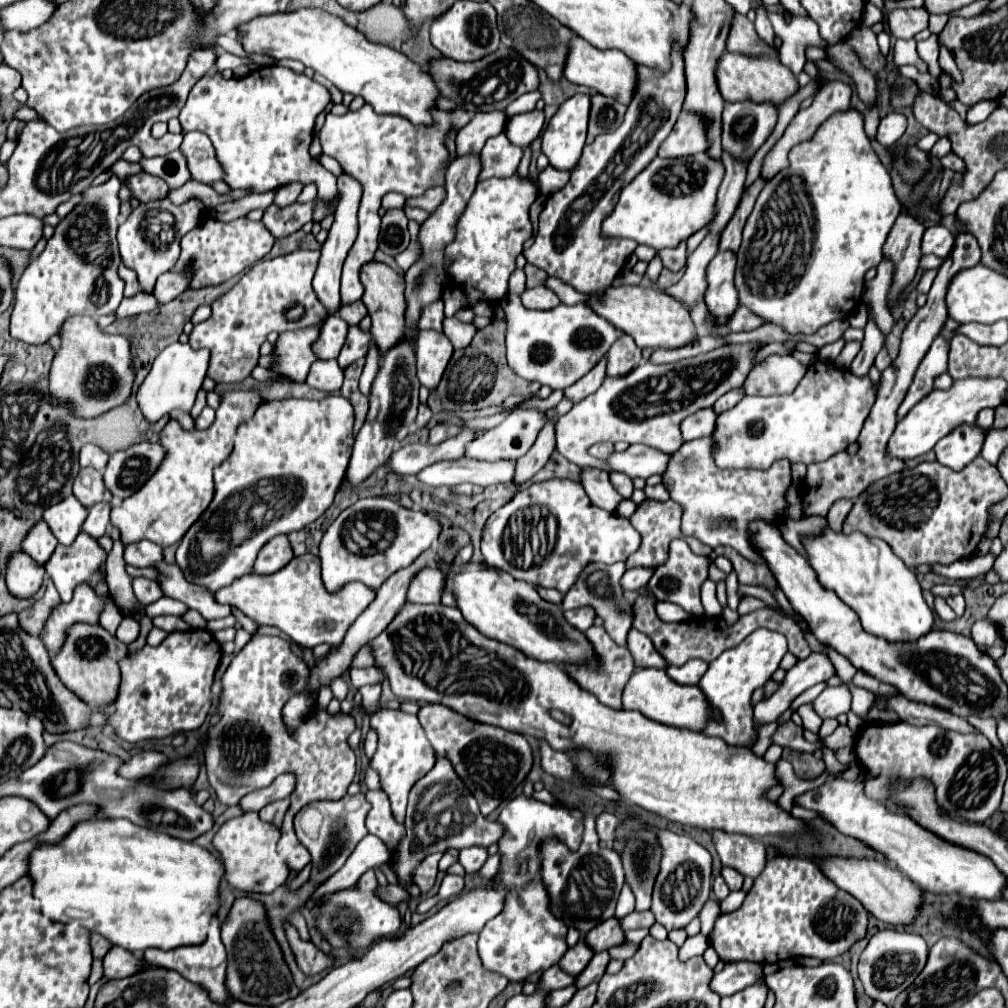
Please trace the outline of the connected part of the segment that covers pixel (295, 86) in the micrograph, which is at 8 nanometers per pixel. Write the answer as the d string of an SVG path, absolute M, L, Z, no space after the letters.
M260 67L248 73L242 79L224 79L220 73L206 73L188 95L184 109L180 111L182 131L202 131L210 137L216 155L226 171L226 183L232 189L254 189L256 193L276 189L294 181L304 185L318 183L320 197L328 201L328 197L336 195L336 177L328 173L322 165L312 163L310 159L310 143L314 137L314 121L318 113L326 109L330 103L330 93L318 81L306 77L304 73L296 73L288 67Z

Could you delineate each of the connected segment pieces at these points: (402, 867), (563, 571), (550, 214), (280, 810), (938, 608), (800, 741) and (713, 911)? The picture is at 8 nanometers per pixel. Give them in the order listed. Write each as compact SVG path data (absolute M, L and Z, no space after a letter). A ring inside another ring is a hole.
M436 757L434 769L414 783L408 799L408 813L404 827L406 837L402 839L398 859L394 861L396 873L404 883L412 883L410 879L412 869L430 853L444 851L448 847L454 849L464 849L472 845L490 847L502 837L502 827L480 815L476 799L466 789L466 785L456 775L452 763L446 757Z
M558 477L532 483L528 489L514 495L514 499L510 503L506 503L504 507L500 507L496 513L490 515L490 519L486 521L486 527L484 527L484 535L482 535L482 555L486 559L486 565L506 571L514 579L522 579L532 585L554 587L560 593L566 593L572 587L572 581L576 581L576 573L580 573L580 569L584 569L584 565L588 565L590 561L600 561L600 563L612 565L616 561L626 561L638 549L640 549L640 533L630 525L628 519L602 511L600 507L592 505L592 501L586 495L580 481L558 479ZM530 505L548 507L548 511L558 521L558 539L556 539L554 549L544 557L544 561L540 565L534 565L534 569L518 569L504 559L502 535L508 525L508 519L516 511L526 509Z
M680 49L672 53L672 69L668 73L656 73L654 69L642 67L640 93L636 93L636 101L628 105L620 129L600 135L594 143L586 145L580 163L570 171L570 183L548 197L540 213L534 243L524 249L528 263L586 295L602 293L612 285L628 255L636 249L636 241L600 237L602 217L616 205L622 187L626 187L656 157L658 147L670 135L682 111L684 95L684 59Z
M282 799L282 801L268 803L264 809L260 809L260 811L258 811L258 815L260 815L260 819L262 819L262 821L272 823L272 825L276 825L276 829L280 829L286 809L288 809L288 799Z
M934 597L934 611L936 611L936 615L940 615L946 621L952 621L956 617L956 613L948 607L944 597Z
M790 723L790 737L774 737L774 743L782 745L782 747L792 747L793 750L805 753L813 753L821 749L821 742L810 743L804 739L804 729Z
M708 899L700 911L700 923L702 923L702 935L708 935L712 931L712 925L716 921L716 917L720 915L720 905L716 899Z

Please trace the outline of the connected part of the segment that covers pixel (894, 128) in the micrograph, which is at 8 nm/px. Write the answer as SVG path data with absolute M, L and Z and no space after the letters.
M892 111L886 117L882 117L876 139L878 139L878 143L882 147L890 147L890 145L894 145L902 137L904 131L906 131L906 117L902 113Z

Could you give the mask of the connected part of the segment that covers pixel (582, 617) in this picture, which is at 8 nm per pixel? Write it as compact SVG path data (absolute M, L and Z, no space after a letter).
M578 607L578 609L570 609L570 611L564 611L564 617L568 623L576 625L576 629L580 631L586 631L588 627L594 625L594 619L596 619L596 611L592 607Z

